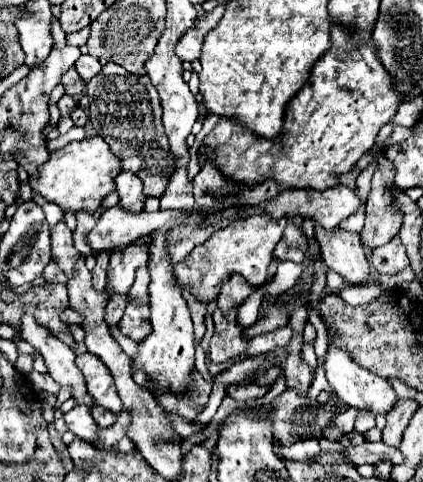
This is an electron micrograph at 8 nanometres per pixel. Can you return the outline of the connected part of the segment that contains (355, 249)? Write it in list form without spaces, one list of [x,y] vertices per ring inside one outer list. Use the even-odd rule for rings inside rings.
[[[317,225],[315,237],[329,269],[339,273],[349,285],[363,285],[371,281],[371,265],[357,233],[343,231],[339,227],[327,231]]]

